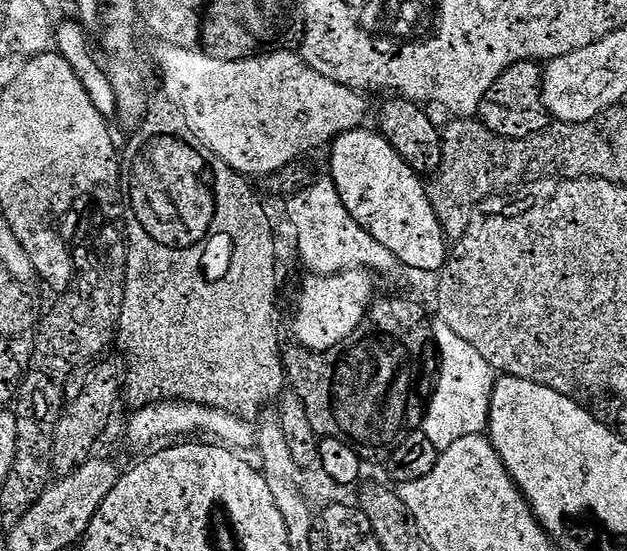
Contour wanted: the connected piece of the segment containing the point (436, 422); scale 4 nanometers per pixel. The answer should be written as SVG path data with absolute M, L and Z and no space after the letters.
M454 333L454 351L438 349L438 359L440 380L436 383L436 392L431 392L428 411L422 420L422 430L430 445L442 452L450 449L454 441L462 441L462 437L484 435L487 432L490 397L498 375L482 358L482 353L462 341L458 333Z

